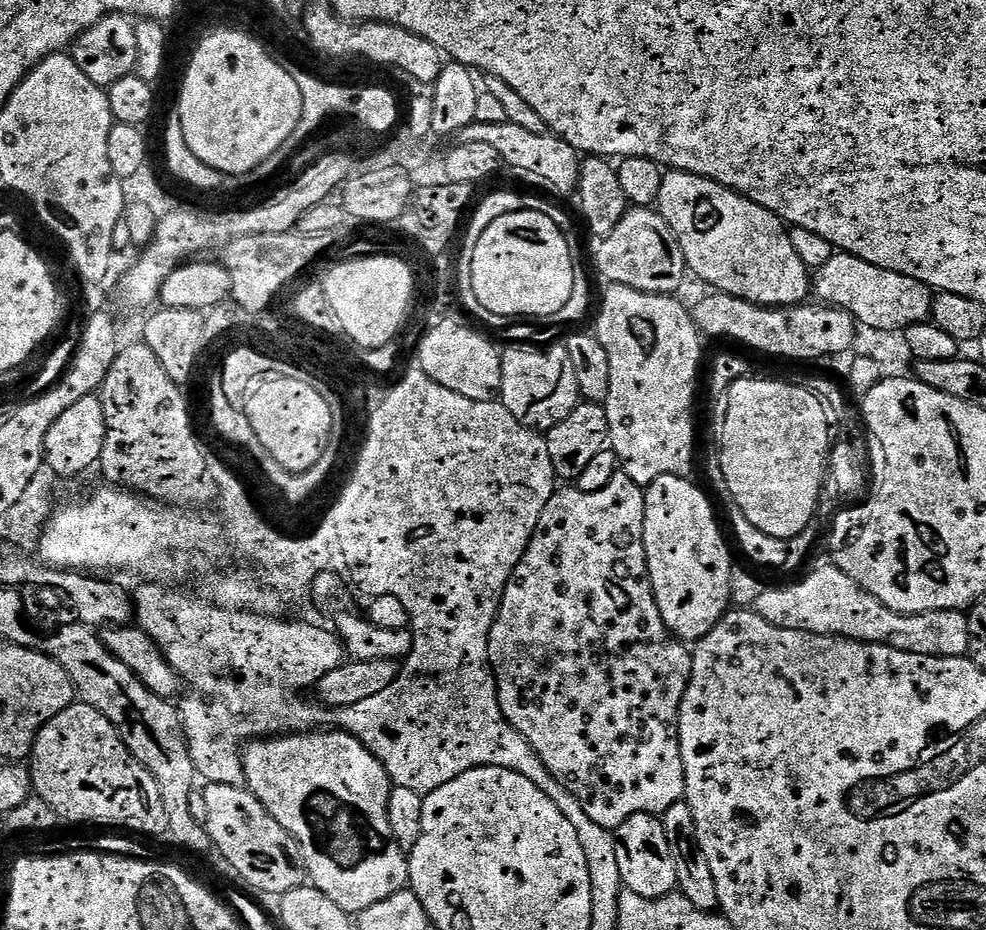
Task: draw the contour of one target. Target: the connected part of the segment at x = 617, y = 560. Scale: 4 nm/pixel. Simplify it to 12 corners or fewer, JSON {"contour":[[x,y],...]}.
{"contour":[[622,471],[546,502],[502,714],[598,826],[685,799],[692,652]]}

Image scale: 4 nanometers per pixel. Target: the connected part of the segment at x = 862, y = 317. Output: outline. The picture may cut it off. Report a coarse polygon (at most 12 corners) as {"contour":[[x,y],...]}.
{"contour":[[837,251],[814,292],[877,330],[932,315],[933,289]]}

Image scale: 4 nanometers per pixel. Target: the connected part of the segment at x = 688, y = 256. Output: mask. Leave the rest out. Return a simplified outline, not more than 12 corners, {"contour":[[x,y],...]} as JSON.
{"contour":[[665,171],[658,211],[691,275],[763,308],[809,299],[783,220]]}

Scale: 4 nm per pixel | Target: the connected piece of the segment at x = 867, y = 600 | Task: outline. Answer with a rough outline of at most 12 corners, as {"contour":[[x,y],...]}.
{"contour":[[835,563],[754,610],[786,630],[963,656],[959,612],[903,616]]}

